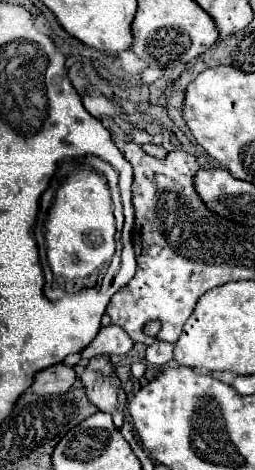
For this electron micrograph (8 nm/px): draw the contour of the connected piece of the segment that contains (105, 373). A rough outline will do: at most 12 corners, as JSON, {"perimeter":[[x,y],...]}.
{"perimeter":[[107,355],[81,373],[89,401],[123,427],[127,395]]}

